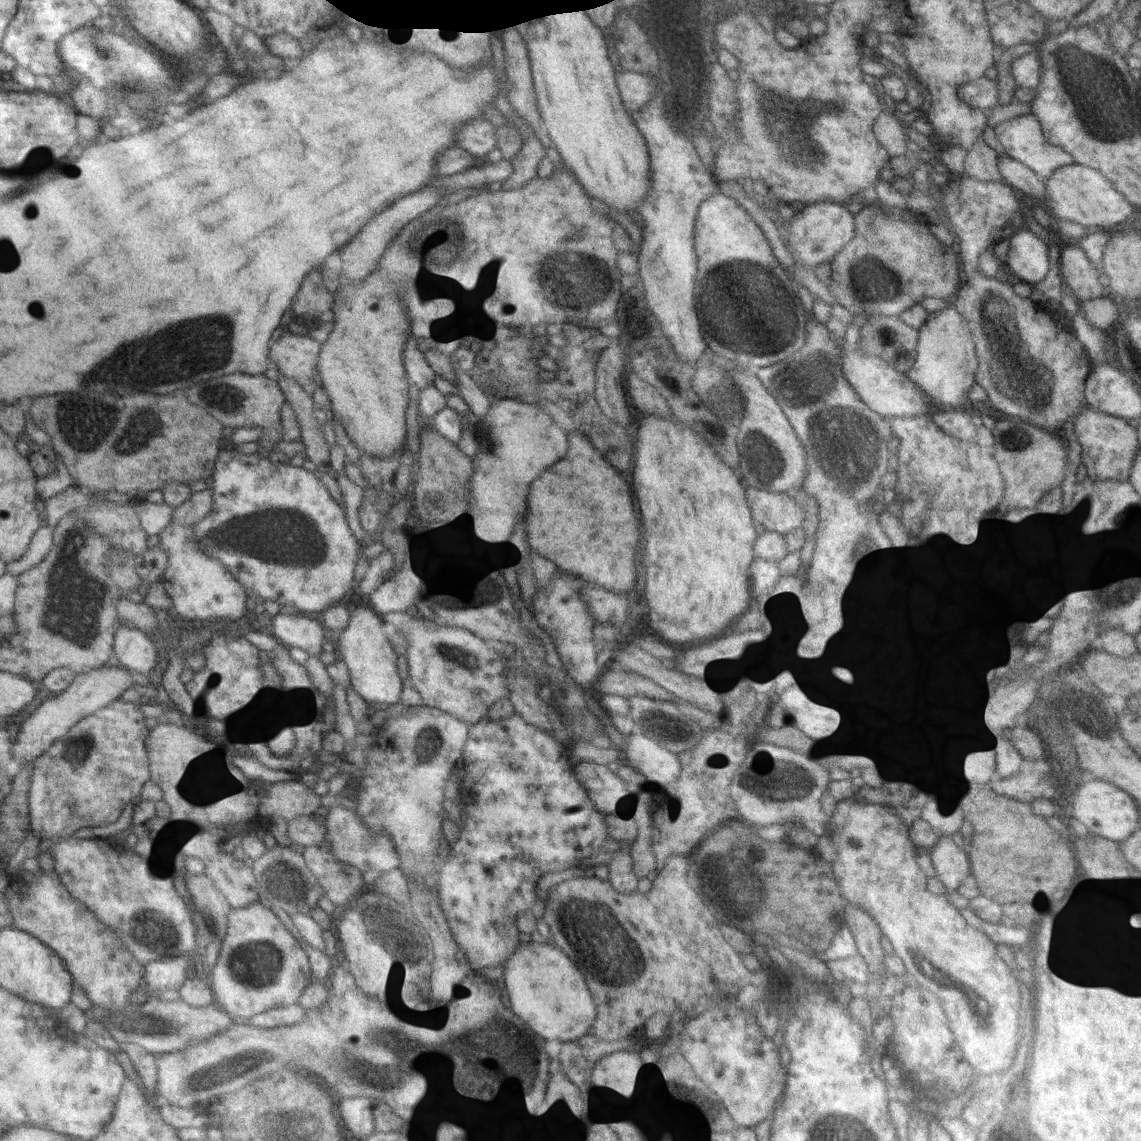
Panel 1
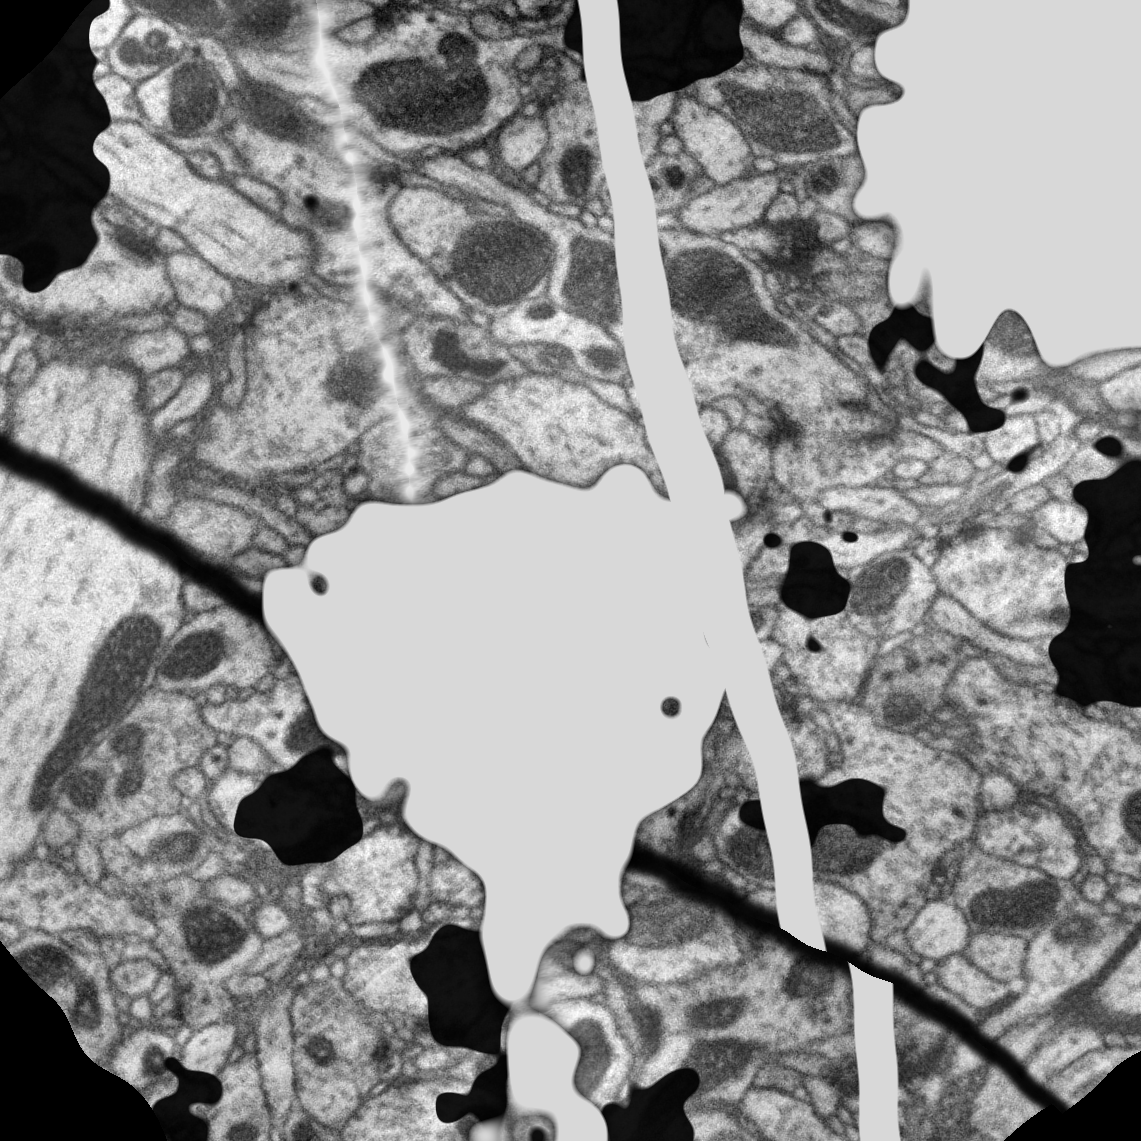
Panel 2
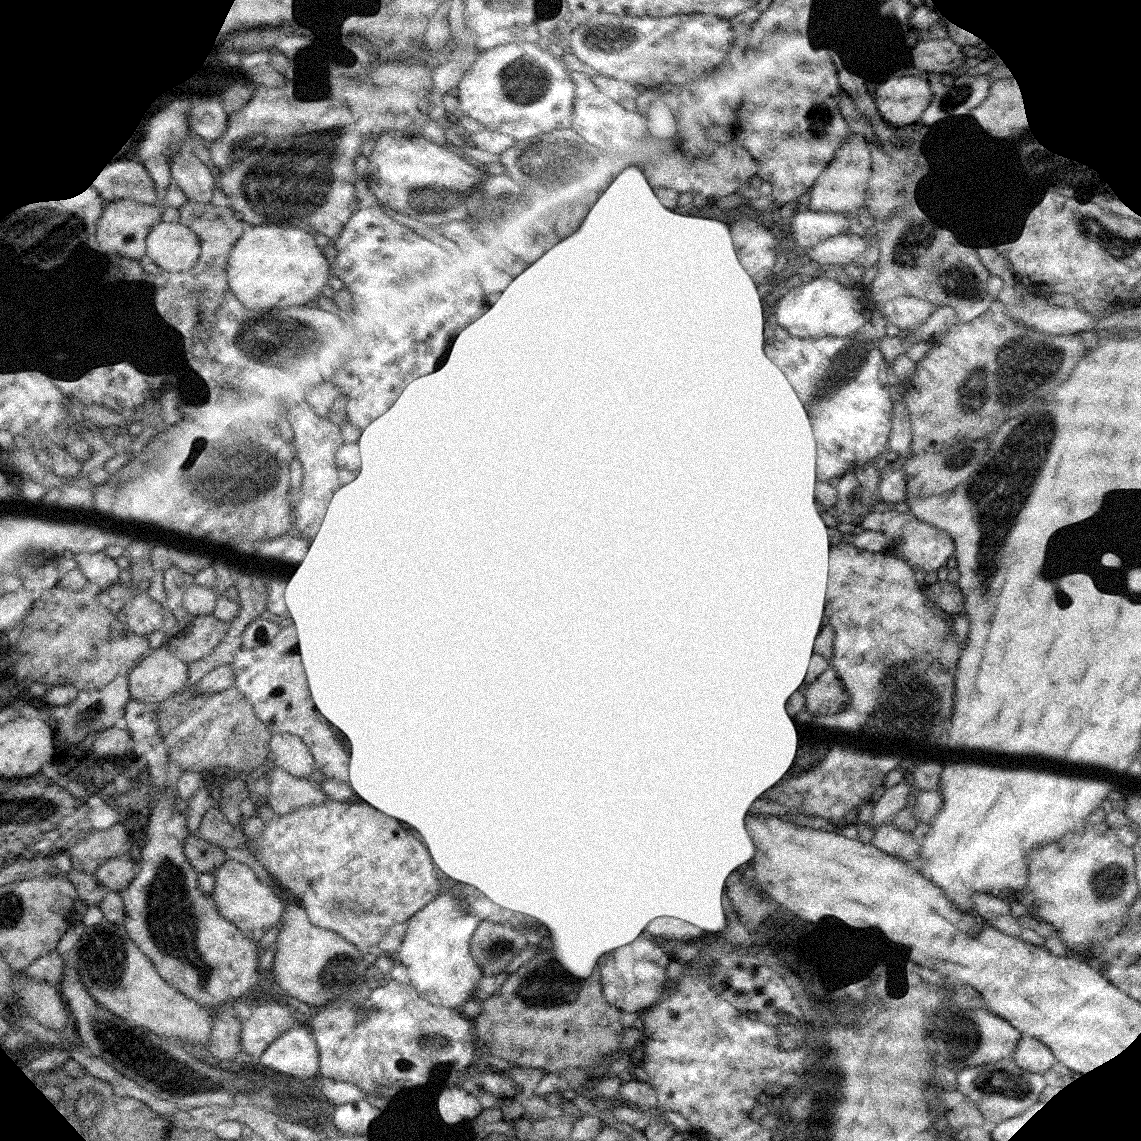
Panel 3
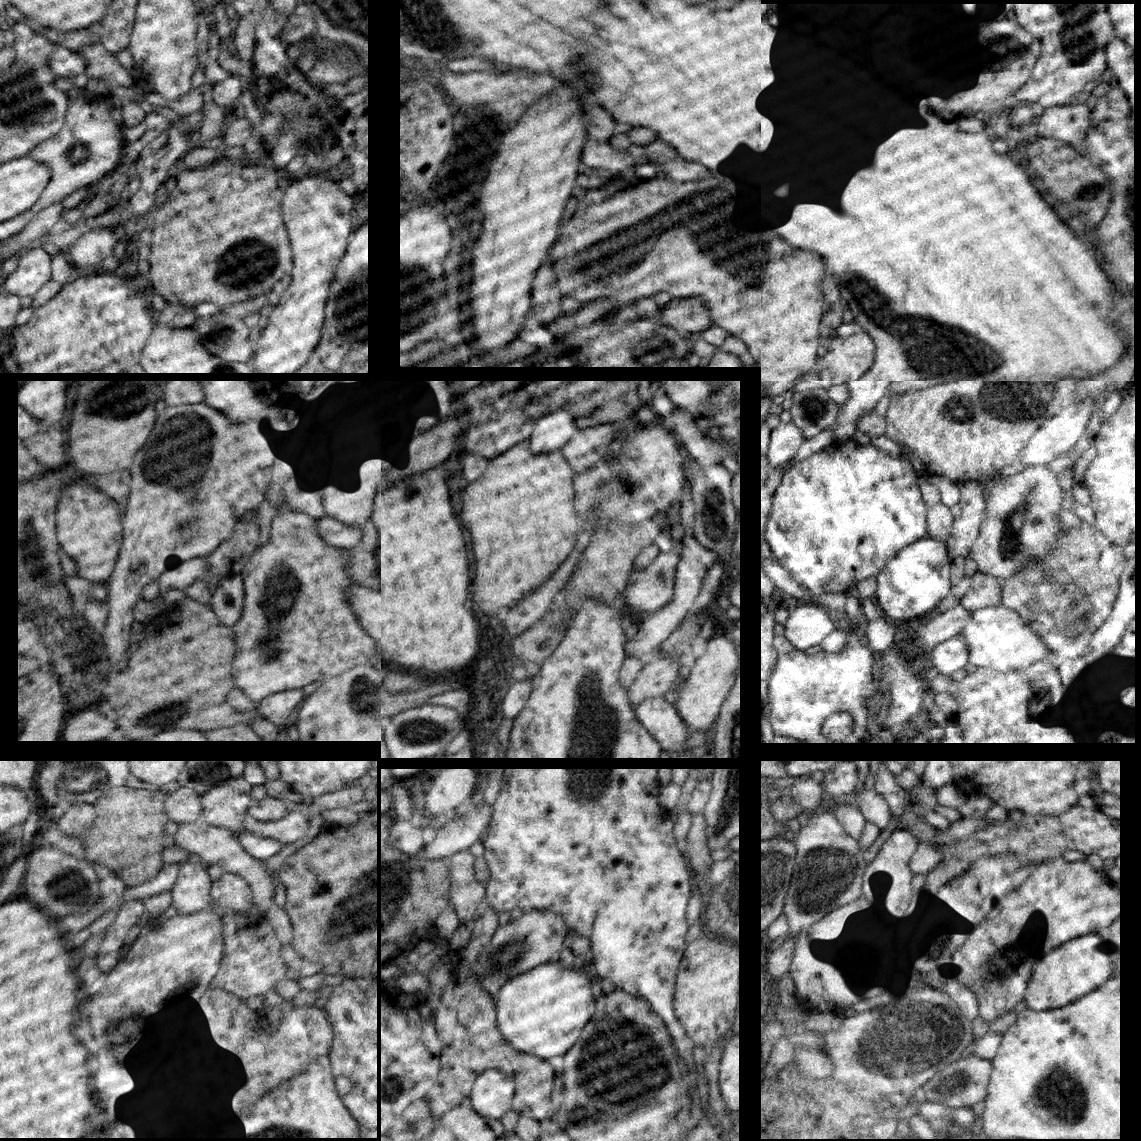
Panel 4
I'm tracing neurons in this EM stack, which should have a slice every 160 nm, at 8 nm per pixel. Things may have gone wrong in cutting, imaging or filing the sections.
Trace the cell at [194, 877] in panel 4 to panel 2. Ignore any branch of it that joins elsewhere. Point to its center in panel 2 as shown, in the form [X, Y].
[1068, 522]

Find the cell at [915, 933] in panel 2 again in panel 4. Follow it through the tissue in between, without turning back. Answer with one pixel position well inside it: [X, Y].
[491, 1095]

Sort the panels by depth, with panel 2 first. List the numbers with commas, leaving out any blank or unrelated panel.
2, 1, 3, 4

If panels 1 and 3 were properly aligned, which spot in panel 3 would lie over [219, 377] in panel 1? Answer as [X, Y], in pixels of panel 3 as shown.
[964, 480]

